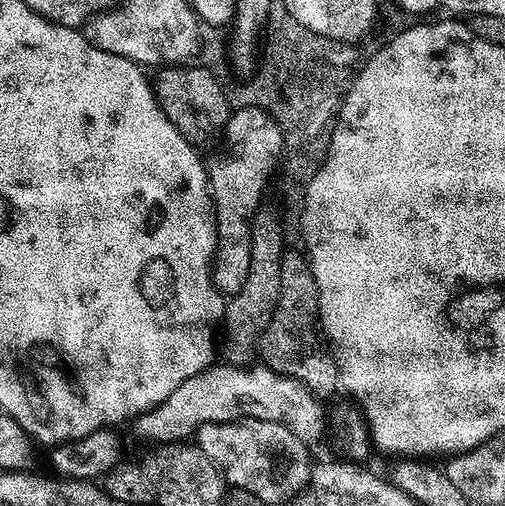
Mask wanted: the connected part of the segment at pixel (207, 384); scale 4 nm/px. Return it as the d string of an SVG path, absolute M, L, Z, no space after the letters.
M215 362L201 374L193 374L193 378L181 382L181 386L177 386L177 390L173 390L173 394L169 394L165 402L135 417L133 427L137 439L148 440L148 445L158 446L190 441L203 424L224 424L230 420L264 420L283 424L289 430L293 430L297 438L314 442L323 432L323 408L319 404L322 404L320 397L313 395L301 382L277 374L271 368L266 366L238 368L226 362Z

